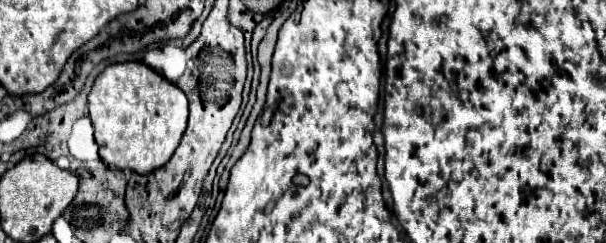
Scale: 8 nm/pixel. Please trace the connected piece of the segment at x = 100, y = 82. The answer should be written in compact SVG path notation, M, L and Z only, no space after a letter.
M130 61L108 65L94 81L88 103L100 157L108 167L120 171L130 169L146 175L160 169L174 155L186 131L186 95L144 63Z

